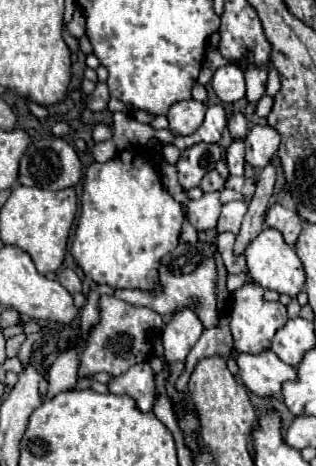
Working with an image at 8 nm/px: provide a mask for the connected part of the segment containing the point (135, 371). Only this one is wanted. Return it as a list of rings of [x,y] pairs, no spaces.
[[[147,362],[131,366],[125,374],[111,378],[107,382],[109,392],[113,394],[127,394],[131,396],[141,412],[149,412],[155,402],[155,372],[151,374],[151,366]]]

